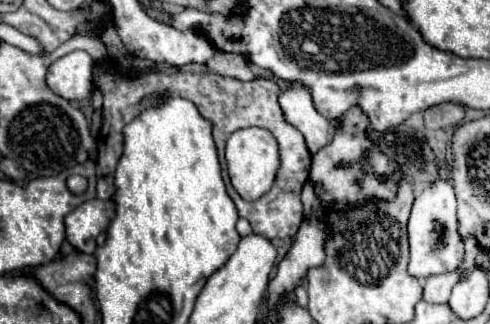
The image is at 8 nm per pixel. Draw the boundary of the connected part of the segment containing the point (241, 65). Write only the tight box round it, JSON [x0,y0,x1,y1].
[203,52,255,82]

